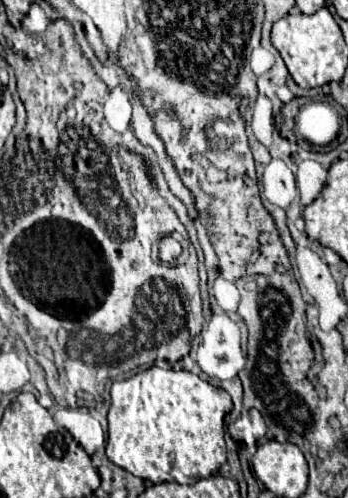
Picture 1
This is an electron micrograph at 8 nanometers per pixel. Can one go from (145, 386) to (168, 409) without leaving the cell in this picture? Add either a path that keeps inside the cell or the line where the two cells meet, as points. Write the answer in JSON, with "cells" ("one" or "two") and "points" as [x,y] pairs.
{"cells":"one","points":[[163,399],[167,408]]}

